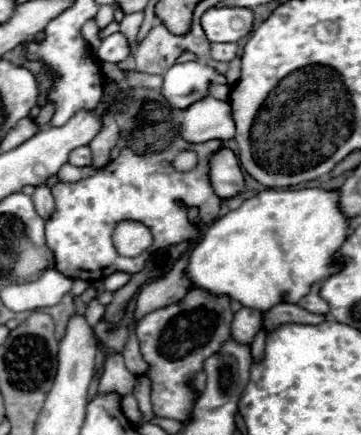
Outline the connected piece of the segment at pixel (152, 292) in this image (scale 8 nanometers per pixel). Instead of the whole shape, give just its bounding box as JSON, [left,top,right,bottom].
[135,258,191,320]

